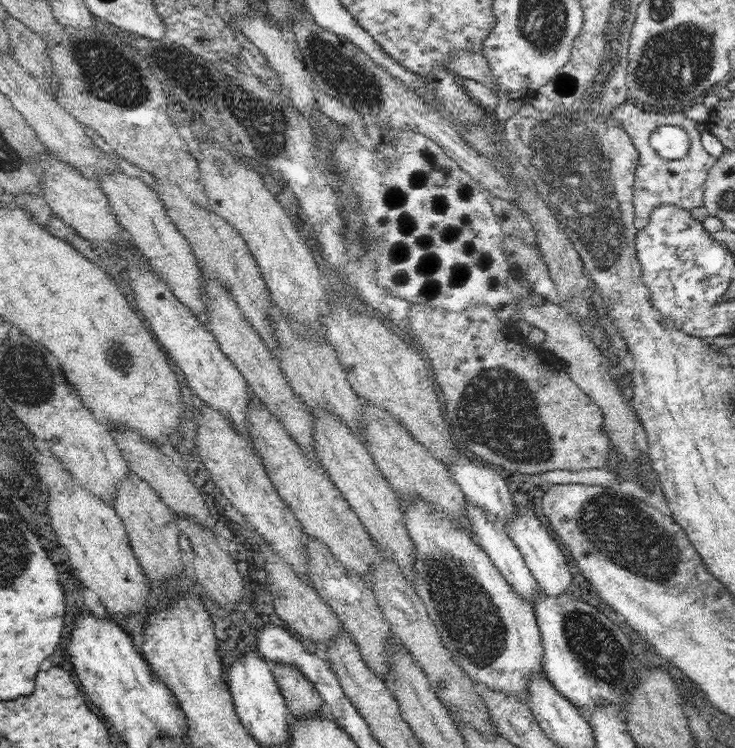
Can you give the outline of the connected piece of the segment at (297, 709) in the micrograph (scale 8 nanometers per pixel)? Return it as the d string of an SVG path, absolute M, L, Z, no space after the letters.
M276 661L273 677L283 694L291 718L326 711L314 683L292 663Z

